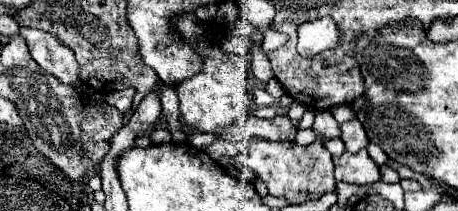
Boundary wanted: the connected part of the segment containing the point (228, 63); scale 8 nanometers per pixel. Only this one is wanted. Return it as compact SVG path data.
M211 31L207 41L201 41L197 45L193 45L193 49L203 57L203 71L181 81L179 85L175 85L175 91L179 95L179 111L183 121L195 129L195 131L207 131L207 133L215 133L221 127L231 125L239 116L248 115L251 111L251 97L245 83L251 65L247 61L247 57L239 57L239 55L227 55L223 53L217 43L213 41L217 33Z

